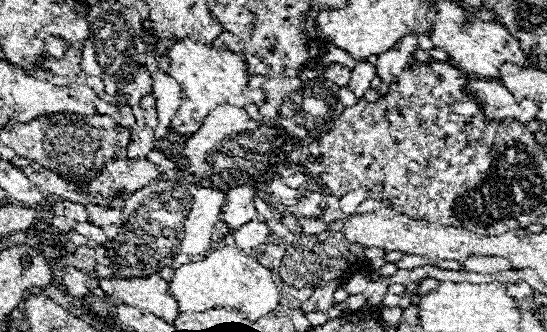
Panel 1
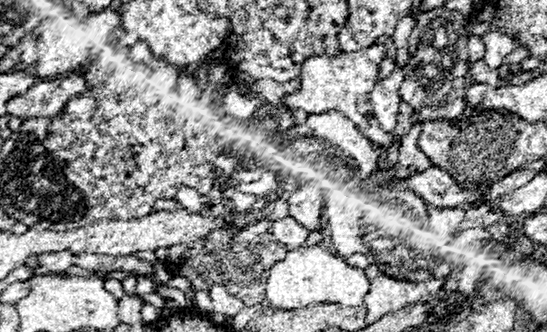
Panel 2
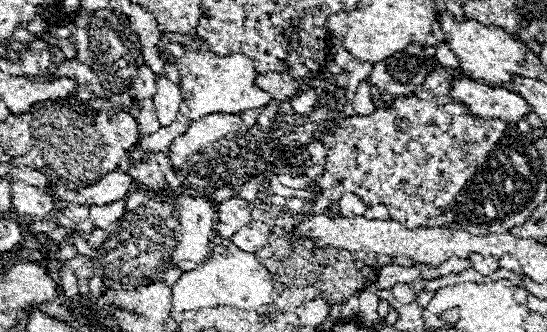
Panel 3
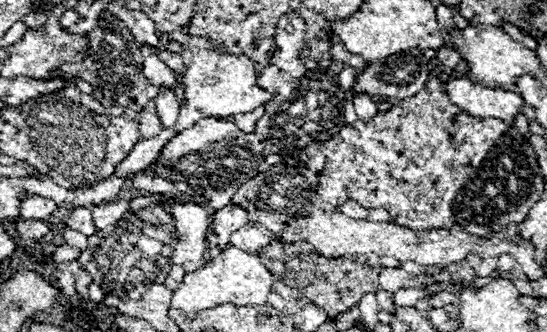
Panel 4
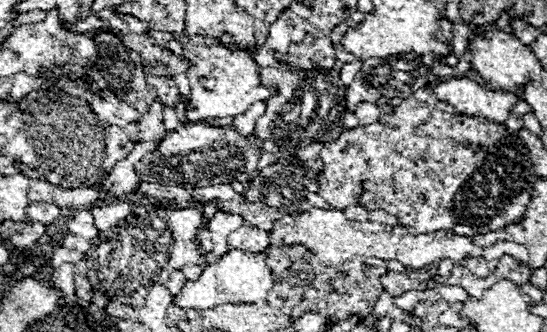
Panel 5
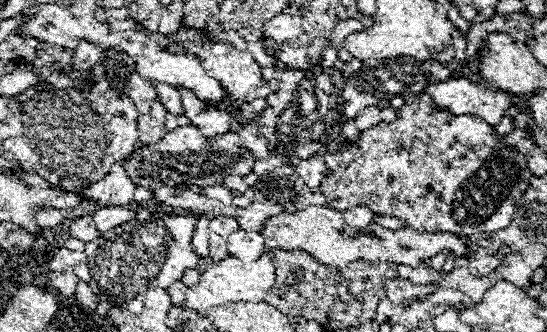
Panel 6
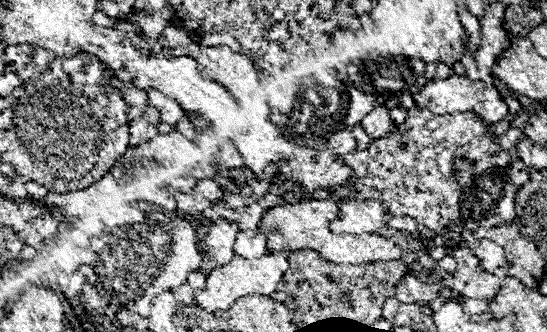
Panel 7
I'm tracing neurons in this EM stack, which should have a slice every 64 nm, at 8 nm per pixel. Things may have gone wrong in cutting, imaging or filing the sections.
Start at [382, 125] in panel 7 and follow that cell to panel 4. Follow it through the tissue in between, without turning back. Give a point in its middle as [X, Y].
[365, 108]

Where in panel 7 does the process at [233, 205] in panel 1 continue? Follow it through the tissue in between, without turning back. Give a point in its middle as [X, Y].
[221, 241]

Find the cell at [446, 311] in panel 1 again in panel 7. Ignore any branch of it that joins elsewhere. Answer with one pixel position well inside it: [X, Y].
[526, 308]

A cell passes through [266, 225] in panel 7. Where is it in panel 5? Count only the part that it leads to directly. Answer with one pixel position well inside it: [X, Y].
[326, 233]

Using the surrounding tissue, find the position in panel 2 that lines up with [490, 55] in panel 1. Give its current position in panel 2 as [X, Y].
[51, 51]

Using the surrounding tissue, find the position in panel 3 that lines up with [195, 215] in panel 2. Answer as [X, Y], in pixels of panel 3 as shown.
[345, 218]

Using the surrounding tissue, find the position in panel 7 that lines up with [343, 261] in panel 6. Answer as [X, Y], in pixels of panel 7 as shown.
[349, 258]

